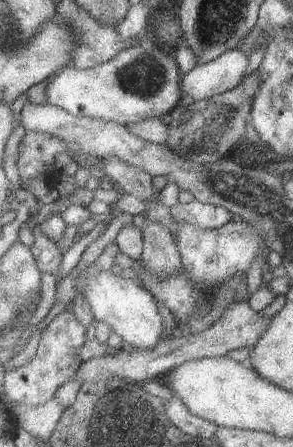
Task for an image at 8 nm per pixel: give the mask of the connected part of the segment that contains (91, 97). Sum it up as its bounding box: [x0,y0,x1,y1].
[46,25,184,125]

